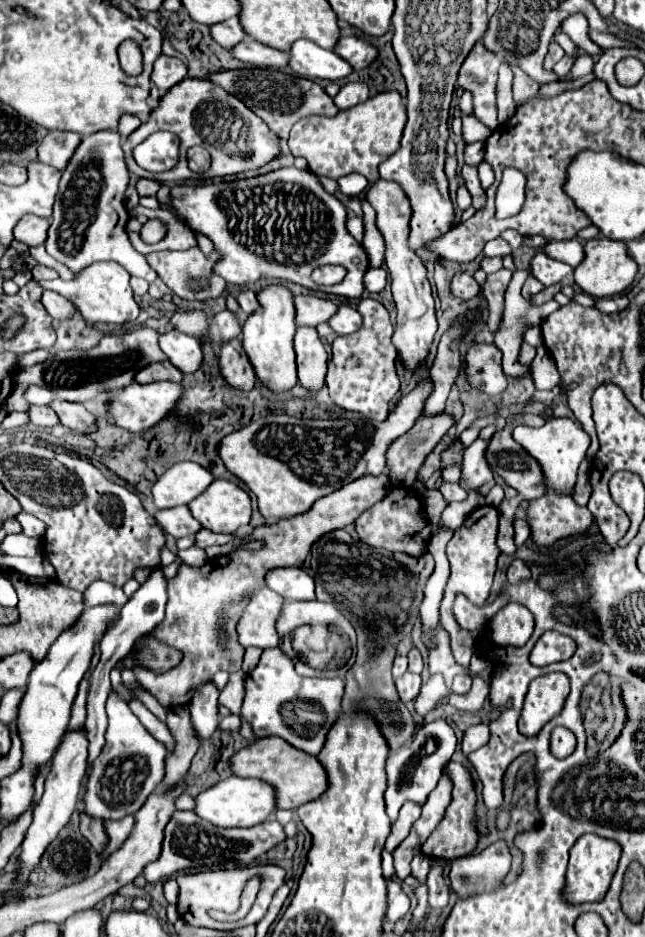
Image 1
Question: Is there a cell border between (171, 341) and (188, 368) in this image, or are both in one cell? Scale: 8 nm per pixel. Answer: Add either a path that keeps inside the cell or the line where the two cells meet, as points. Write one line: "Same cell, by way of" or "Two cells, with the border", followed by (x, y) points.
Same cell, by way of (188, 364)

